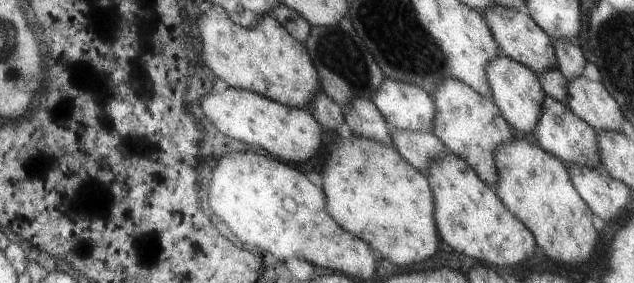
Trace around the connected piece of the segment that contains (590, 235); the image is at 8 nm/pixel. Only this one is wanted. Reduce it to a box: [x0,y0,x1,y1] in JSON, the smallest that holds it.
[493,138,597,265]

